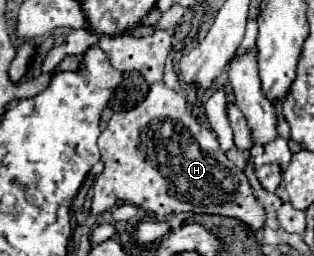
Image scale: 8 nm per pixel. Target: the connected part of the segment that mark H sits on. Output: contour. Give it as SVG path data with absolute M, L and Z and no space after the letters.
M86 29L70 31L68 37L54 45L46 55L42 73L52 73L64 57L80 57L92 43L98 43L106 51L112 67L122 71L138 71L150 85L146 99L130 111L114 113L98 137L104 171L92 185L92 211L102 213L116 201L130 201L136 207L152 211L158 219L182 211L214 213L240 219L252 229L262 229L266 219L264 209L254 199L244 171L238 169L224 151L220 151L216 133L198 125L184 95L168 89L162 81L164 63L172 47L172 35L156 29L152 35L144 37L120 35L116 39L98 39Z

